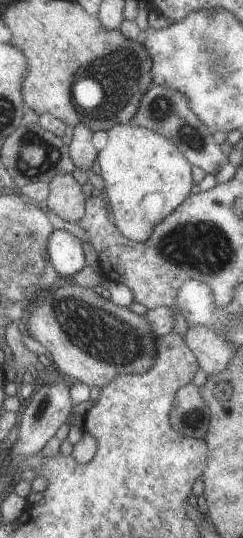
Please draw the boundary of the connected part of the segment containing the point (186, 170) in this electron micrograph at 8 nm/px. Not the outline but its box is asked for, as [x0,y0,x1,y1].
[96,124,193,243]

